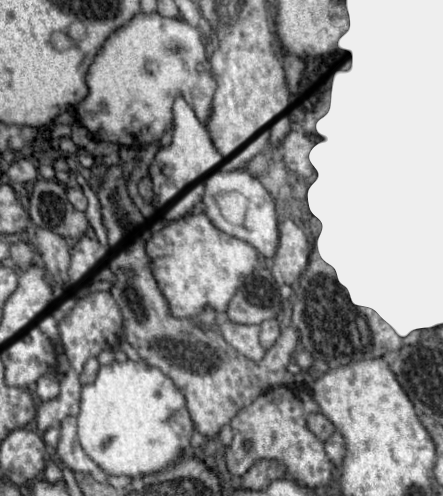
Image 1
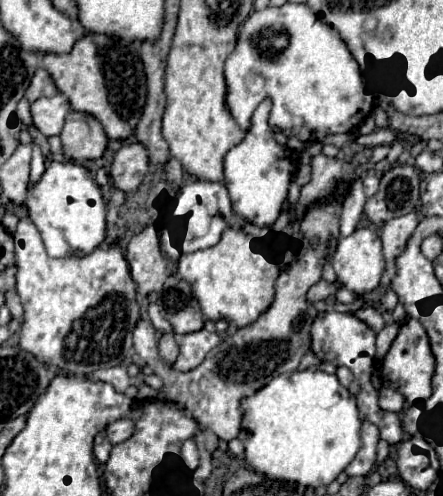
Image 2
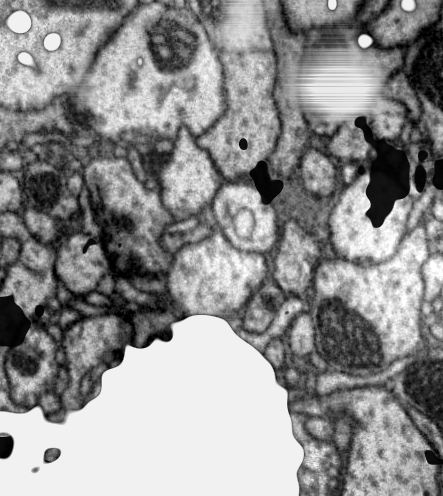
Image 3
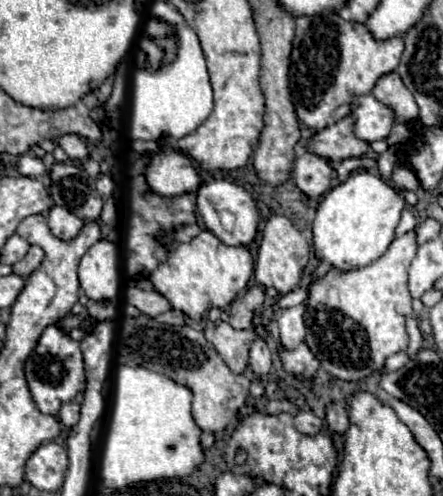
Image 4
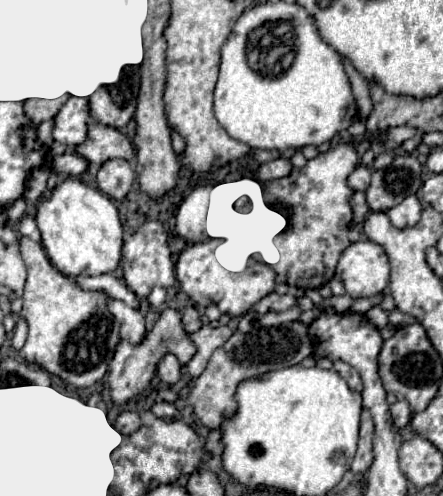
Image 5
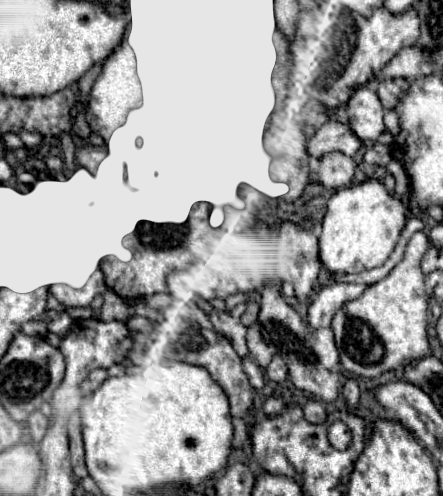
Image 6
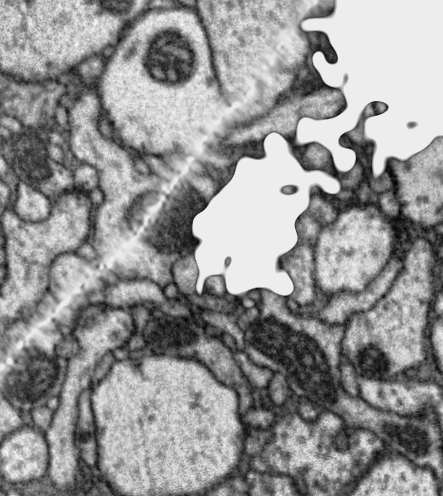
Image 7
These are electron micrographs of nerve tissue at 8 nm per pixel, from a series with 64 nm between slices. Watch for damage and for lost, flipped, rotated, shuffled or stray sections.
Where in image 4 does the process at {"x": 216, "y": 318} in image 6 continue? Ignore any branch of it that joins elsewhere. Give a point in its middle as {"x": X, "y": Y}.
{"x": 234, "y": 346}

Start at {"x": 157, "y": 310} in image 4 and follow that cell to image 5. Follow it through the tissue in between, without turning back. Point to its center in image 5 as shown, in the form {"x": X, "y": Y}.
{"x": 278, "y": 303}

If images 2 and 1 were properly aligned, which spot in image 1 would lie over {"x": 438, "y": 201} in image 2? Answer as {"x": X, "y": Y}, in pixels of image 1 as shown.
{"x": 11, "y": 211}

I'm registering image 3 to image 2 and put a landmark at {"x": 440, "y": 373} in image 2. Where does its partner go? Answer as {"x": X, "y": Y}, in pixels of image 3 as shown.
{"x": 2, "y": 373}

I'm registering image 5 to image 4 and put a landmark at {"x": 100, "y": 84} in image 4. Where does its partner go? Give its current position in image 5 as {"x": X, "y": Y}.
{"x": 364, "y": 80}

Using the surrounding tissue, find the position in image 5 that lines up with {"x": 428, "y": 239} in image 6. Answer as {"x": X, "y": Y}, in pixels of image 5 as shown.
{"x": 17, "y": 247}

